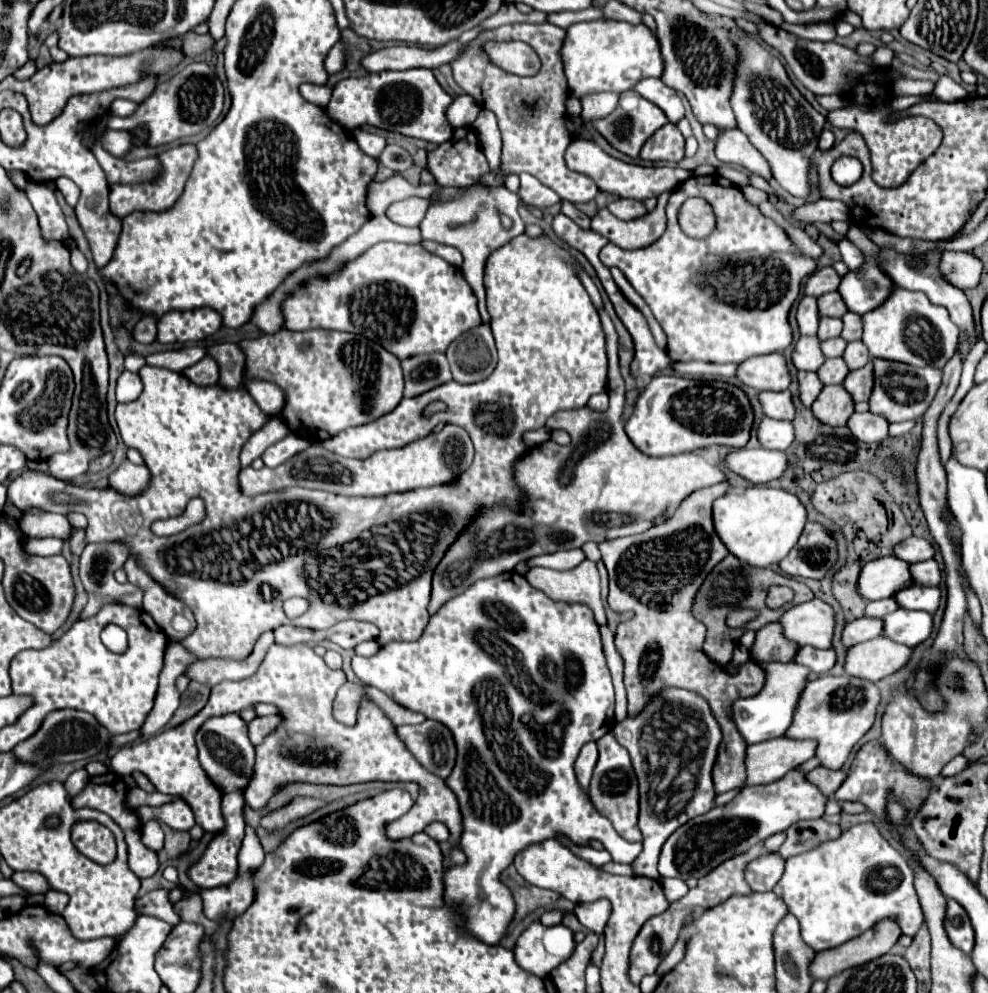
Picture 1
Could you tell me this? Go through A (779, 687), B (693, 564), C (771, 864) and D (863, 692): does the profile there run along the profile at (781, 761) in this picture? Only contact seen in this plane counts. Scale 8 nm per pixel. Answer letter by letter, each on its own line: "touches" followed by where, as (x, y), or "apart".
A: touches (765, 740)
B: touches (744, 765)
C: apart
D: touches (804, 739)

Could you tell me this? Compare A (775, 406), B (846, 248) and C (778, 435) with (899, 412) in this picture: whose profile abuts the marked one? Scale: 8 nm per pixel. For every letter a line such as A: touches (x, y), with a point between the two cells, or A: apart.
A: apart
B: apart
C: apart

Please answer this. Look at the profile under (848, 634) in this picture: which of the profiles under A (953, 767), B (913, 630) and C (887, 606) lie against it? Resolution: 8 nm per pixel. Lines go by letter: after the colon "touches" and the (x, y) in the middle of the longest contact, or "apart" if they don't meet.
A: apart
B: touches (882, 626)
C: touches (873, 617)

